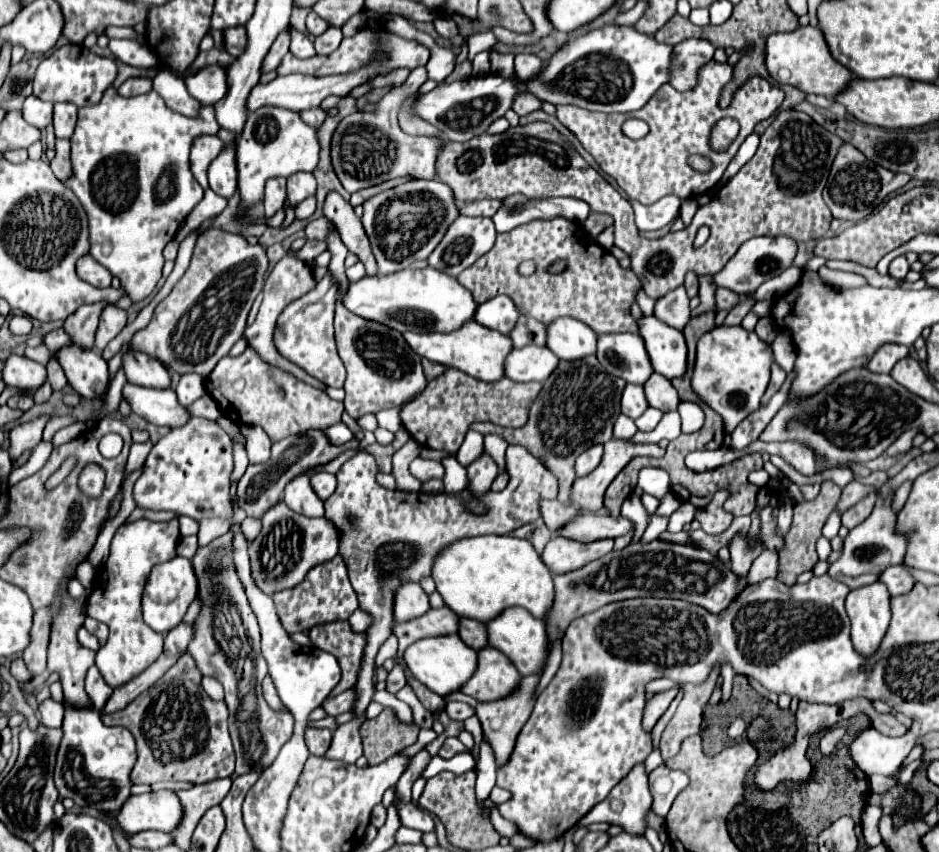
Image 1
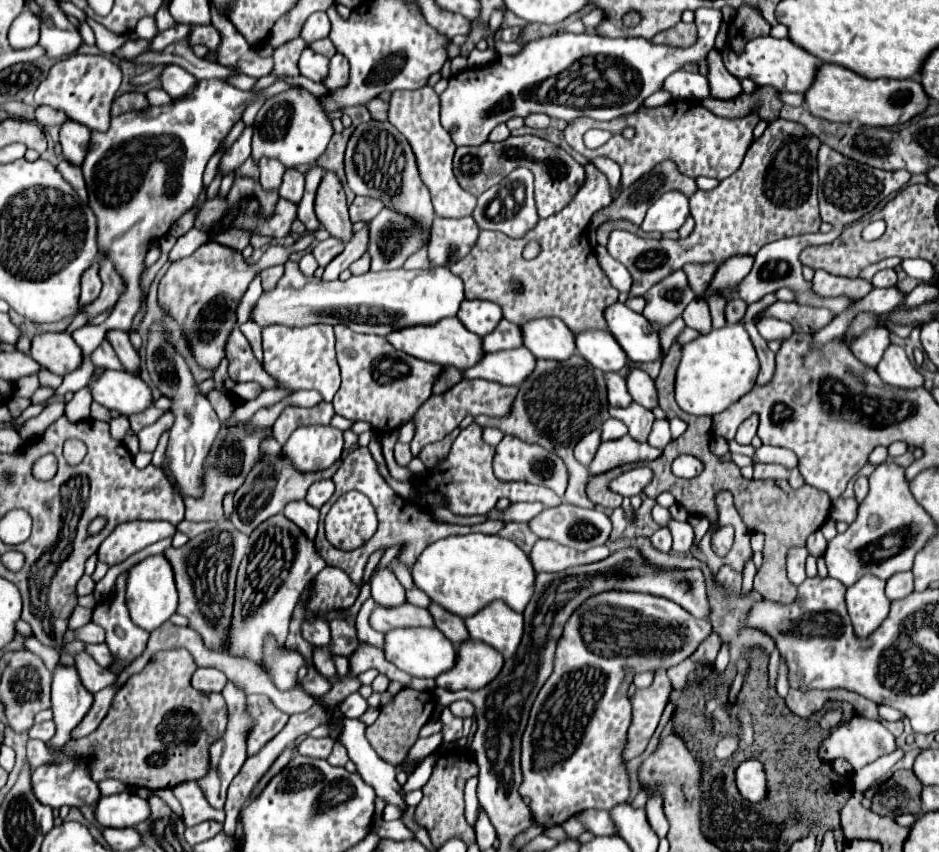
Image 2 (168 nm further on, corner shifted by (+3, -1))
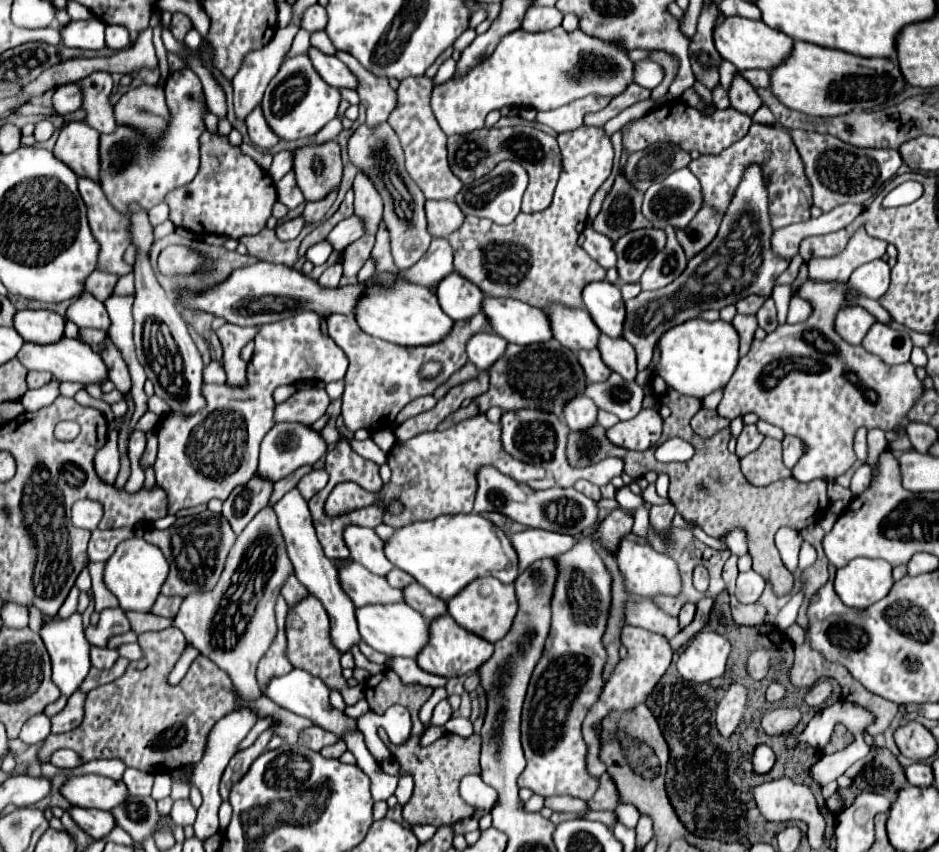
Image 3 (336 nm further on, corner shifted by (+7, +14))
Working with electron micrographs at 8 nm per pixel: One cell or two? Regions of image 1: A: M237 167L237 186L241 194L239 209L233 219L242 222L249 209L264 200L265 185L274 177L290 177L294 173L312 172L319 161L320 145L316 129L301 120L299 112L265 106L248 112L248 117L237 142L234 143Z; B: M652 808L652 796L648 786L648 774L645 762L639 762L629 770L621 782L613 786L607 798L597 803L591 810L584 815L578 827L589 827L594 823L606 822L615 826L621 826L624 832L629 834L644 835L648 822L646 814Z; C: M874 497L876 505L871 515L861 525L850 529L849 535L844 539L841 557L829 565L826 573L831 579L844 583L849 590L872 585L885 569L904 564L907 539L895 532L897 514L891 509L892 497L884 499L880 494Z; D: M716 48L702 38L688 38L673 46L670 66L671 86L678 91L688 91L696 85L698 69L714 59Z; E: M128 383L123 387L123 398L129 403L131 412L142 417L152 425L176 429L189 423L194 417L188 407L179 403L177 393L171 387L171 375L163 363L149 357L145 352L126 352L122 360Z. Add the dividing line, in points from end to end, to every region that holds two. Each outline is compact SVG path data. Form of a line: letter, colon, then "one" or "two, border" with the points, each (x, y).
A: one
B: one
C: one
D: one
E: two, border (128, 382), (140, 386), (169, 389)

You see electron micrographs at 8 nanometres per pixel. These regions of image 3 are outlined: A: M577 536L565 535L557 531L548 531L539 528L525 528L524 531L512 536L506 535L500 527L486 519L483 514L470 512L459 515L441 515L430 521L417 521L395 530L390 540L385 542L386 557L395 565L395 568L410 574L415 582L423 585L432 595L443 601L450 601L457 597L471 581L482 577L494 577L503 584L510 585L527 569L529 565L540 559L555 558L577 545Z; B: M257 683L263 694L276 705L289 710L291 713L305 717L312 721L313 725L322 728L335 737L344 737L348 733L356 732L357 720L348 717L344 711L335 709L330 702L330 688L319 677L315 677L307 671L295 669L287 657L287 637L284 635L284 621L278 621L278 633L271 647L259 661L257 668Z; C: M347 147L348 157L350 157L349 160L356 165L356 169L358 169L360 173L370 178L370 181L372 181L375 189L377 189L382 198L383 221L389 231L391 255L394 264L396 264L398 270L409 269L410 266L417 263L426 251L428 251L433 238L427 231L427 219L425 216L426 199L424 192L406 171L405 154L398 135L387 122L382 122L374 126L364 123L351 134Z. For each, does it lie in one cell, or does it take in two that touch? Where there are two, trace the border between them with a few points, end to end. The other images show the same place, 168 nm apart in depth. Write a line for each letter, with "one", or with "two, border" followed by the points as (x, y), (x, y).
A: two, border (509, 536), (509, 541), (517, 554), (517, 564), (520, 572)
B: two, border (294, 669), (292, 668), (285, 674), (276, 676), (262, 691)
C: one

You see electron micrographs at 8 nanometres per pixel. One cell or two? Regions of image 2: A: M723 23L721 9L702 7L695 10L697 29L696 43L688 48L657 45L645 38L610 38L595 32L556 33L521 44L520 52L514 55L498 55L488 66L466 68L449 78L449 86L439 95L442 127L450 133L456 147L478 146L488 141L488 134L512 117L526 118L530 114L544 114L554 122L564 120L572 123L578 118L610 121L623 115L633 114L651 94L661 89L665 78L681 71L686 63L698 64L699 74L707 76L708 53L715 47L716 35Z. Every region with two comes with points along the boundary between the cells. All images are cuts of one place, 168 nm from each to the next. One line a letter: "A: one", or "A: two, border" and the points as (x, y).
A: one

